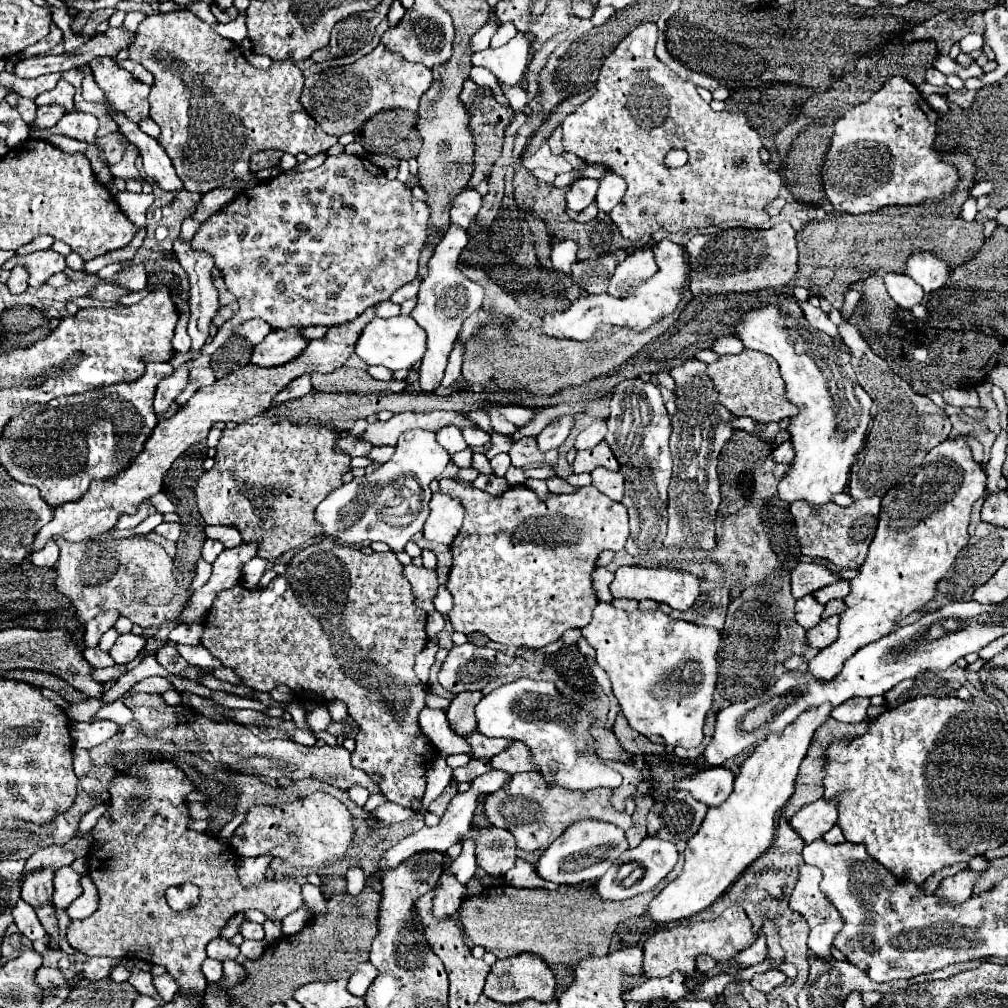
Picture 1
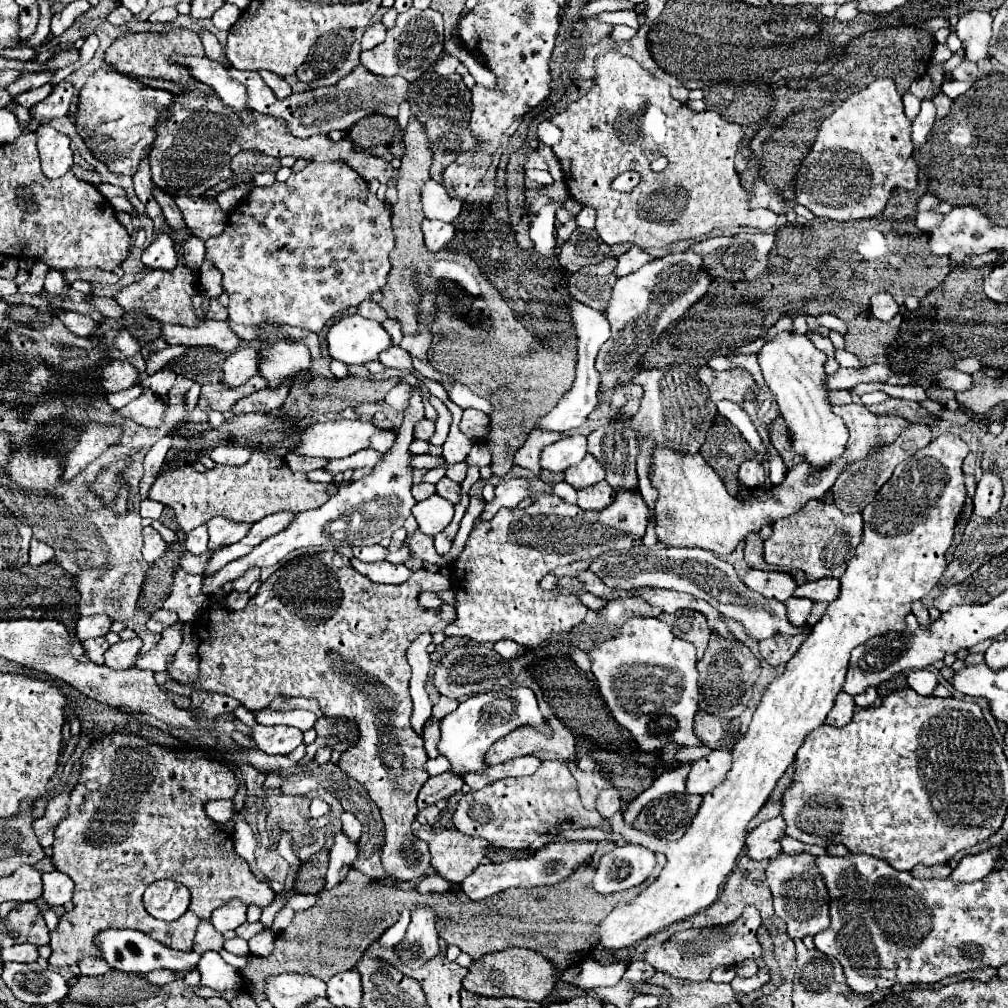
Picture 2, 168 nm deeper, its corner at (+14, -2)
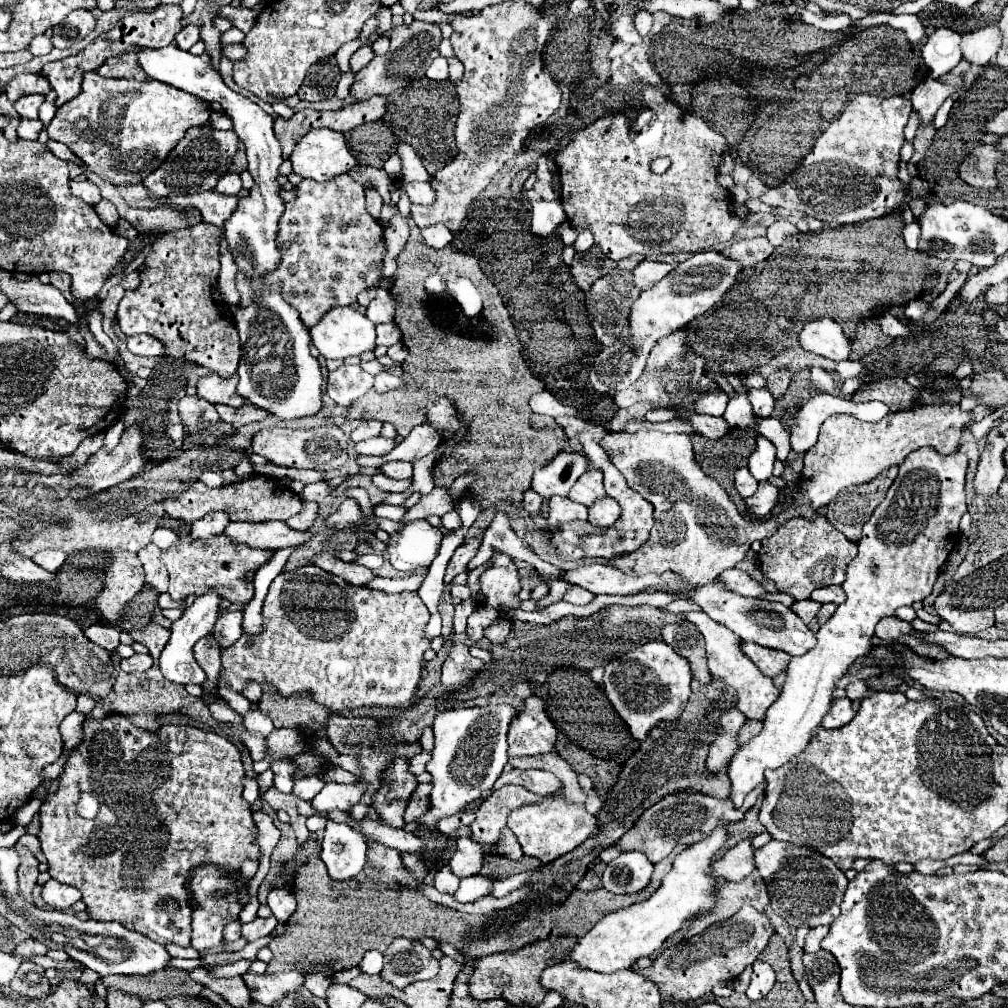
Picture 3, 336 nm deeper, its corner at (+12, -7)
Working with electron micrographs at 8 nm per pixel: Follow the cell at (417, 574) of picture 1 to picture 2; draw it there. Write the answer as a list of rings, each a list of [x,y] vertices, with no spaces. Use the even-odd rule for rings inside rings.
[[[351,559],[353,569],[363,573],[375,583],[401,583],[411,577],[411,571],[405,565],[393,565],[389,561],[375,561],[375,563],[363,563],[359,559]]]

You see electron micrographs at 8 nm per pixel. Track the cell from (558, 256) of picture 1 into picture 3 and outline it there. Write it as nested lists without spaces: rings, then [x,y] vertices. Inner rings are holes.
[[[539,200],[531,206],[531,214],[533,214],[531,232],[535,236],[541,236],[541,238],[551,236],[557,230],[557,226],[563,220],[567,220],[567,214],[561,206],[561,200],[551,200],[551,202]]]

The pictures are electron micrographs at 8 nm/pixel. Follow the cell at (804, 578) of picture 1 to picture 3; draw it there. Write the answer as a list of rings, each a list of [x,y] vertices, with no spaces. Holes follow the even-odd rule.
[[[729,568],[729,570],[725,570],[723,574],[719,574],[719,578],[723,578],[725,582],[727,582],[727,588],[729,590],[733,590],[733,592],[739,592],[741,596],[757,596],[757,598],[761,598],[761,596],[765,596],[767,592],[765,592],[765,588],[763,588],[763,584],[759,584],[757,580],[753,580],[747,572],[743,572],[743,570],[737,570],[737,568]]]

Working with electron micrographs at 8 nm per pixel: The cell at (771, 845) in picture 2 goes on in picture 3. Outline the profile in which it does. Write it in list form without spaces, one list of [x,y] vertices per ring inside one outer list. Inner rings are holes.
[[[749,836],[741,840],[737,846],[727,850],[727,854],[715,862],[713,874],[725,880],[741,880],[755,870],[755,856],[753,856],[753,838]]]

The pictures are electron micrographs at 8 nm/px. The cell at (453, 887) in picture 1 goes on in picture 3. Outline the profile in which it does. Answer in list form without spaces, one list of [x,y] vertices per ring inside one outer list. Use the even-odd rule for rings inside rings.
[[[393,940],[385,952],[381,976],[397,988],[405,988],[417,980],[429,980],[439,972],[439,960],[419,940]]]

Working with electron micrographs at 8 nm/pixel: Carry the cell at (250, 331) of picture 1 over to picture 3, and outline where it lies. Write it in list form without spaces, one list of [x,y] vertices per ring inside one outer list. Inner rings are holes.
[[[137,334],[137,336],[129,336],[127,338],[127,346],[133,354],[139,356],[163,356],[163,342],[159,342],[157,338],[151,338],[147,334]]]

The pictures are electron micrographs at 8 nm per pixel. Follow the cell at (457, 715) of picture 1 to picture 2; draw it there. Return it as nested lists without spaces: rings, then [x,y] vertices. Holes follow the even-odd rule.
[[[427,721],[425,725],[425,731],[423,731],[423,741],[425,741],[425,751],[427,751],[427,757],[433,759],[437,757],[437,741],[439,741],[439,723],[431,723]]]

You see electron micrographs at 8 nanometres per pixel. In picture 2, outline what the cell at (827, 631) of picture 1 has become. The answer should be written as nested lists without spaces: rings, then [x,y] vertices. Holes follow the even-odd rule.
[[[803,633],[801,637],[771,637],[765,641],[759,641],[759,653],[773,667],[785,665],[805,639],[807,639],[807,633]]]

